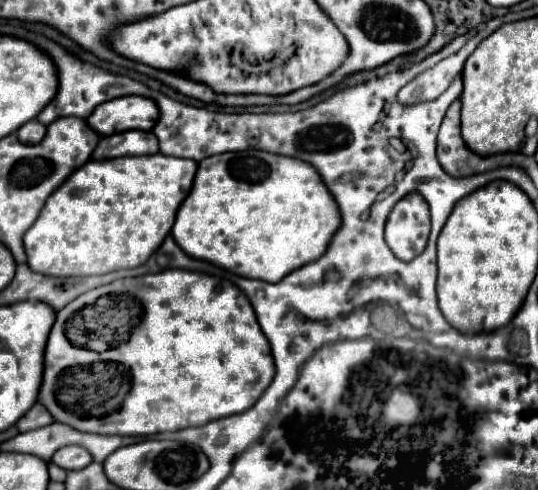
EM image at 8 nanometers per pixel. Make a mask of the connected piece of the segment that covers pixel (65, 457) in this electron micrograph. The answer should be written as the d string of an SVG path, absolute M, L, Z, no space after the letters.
M66 445L66 447L62 447L54 453L52 461L56 465L60 465L62 469L66 469L66 471L84 469L86 465L92 463L92 455L88 453L88 449L84 449L80 445Z

